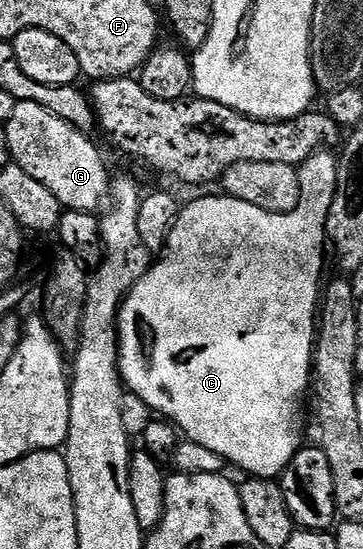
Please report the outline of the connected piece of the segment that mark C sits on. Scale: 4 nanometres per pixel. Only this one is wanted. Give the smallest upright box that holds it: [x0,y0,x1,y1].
[117,150,339,478]

